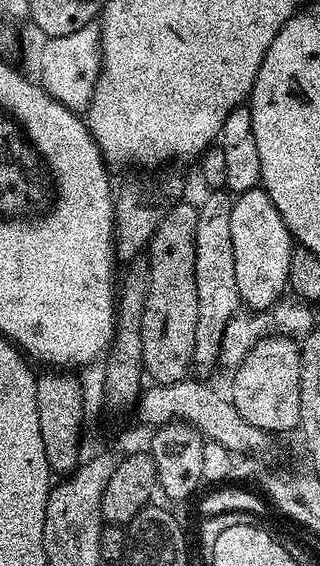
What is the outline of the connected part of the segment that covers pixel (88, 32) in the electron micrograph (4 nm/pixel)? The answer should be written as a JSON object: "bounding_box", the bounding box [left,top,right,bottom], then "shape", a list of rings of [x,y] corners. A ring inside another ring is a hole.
{"bounding_box":[38,24,100,111],"shape":[[[93,24],[70,32],[70,36],[54,36],[43,43],[40,50],[38,81],[44,90],[66,108],[87,111],[96,81],[100,75],[100,28]]]}

